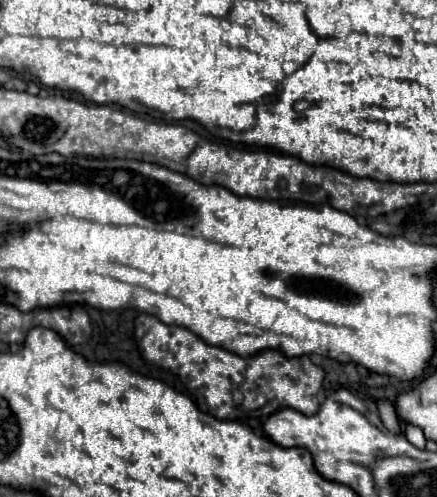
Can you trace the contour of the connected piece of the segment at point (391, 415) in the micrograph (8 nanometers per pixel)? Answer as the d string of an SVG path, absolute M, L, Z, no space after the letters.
M380 400L380 402L378 402L378 410L380 410L380 418L382 418L384 426L386 426L390 432L394 432L394 434L402 434L402 426L400 426L400 420L398 420L398 416L396 416L396 412L394 412L392 402Z

